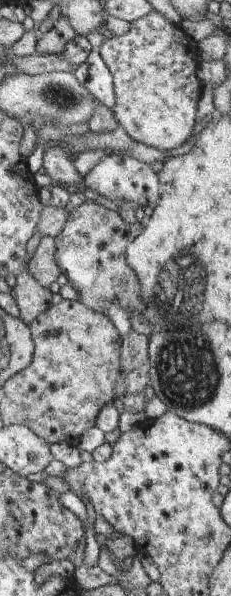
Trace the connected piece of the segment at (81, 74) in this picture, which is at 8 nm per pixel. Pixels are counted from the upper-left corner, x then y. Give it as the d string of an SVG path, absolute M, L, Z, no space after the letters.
M92 51L89 58L73 70L74 75L89 92L110 109L115 104L114 82L103 57L99 51Z

